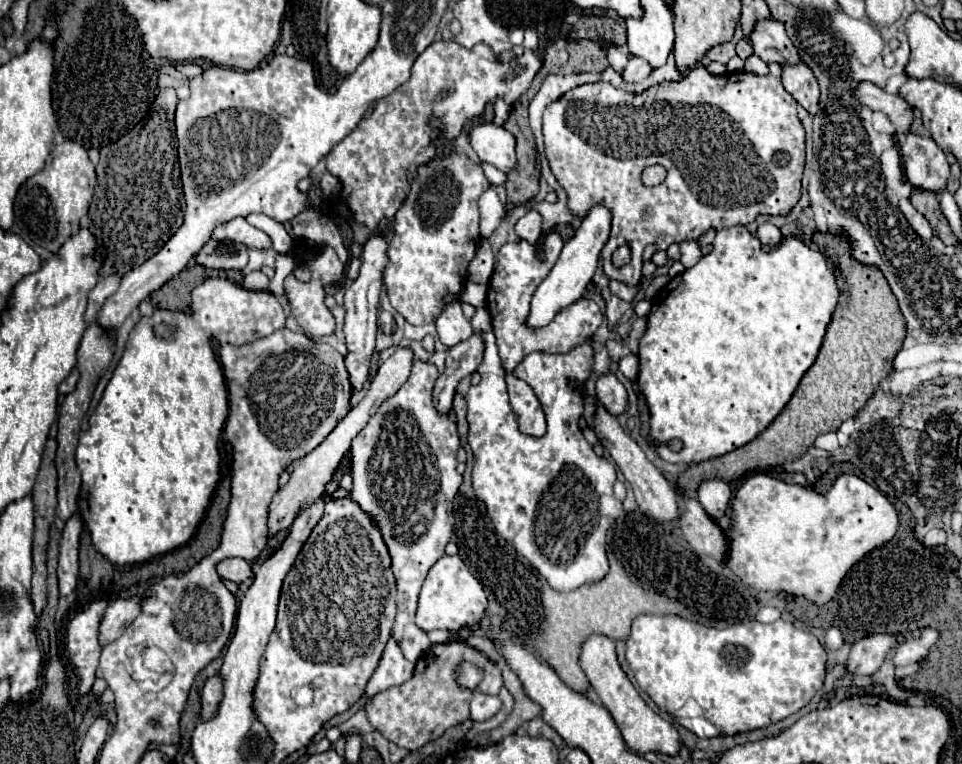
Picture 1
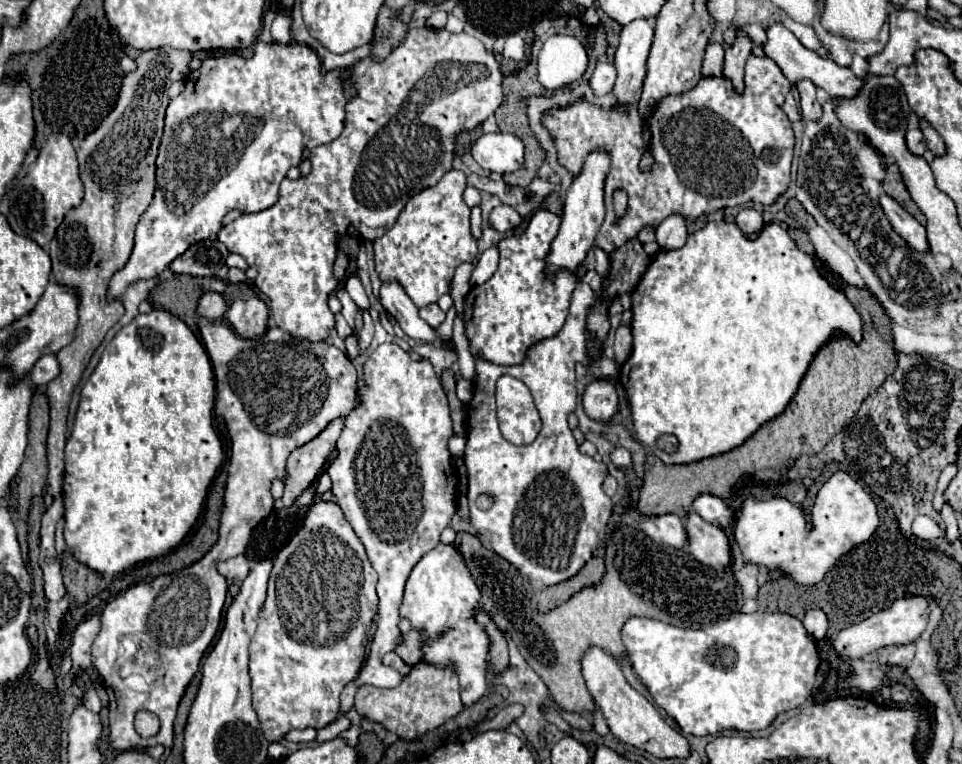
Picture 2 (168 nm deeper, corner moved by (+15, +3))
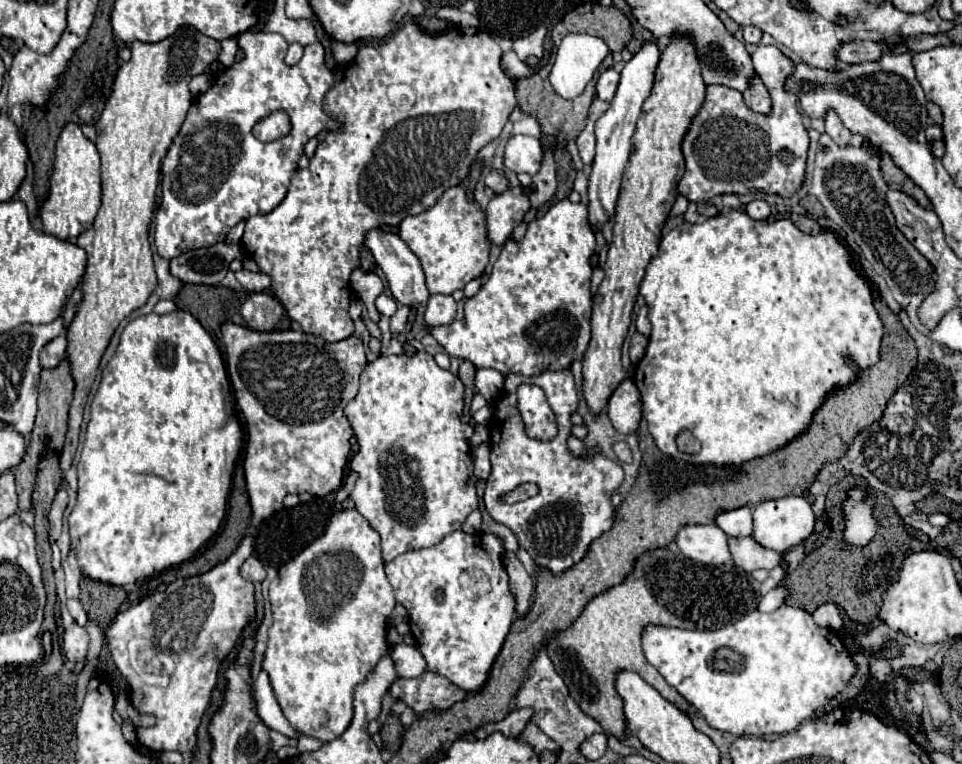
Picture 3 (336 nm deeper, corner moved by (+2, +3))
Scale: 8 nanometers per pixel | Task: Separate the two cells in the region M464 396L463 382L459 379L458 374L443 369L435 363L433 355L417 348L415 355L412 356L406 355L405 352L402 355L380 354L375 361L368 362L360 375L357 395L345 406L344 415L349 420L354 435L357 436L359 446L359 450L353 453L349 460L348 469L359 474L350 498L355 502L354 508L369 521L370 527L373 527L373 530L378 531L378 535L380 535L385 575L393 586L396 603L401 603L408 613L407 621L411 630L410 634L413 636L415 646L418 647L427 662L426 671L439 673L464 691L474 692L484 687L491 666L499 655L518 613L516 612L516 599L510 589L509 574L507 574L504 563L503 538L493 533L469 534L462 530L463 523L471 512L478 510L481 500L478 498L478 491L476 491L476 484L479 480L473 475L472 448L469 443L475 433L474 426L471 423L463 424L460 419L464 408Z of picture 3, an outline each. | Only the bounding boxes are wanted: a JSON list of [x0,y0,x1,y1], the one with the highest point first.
[[344,348,481,562],[384,530,518,692]]

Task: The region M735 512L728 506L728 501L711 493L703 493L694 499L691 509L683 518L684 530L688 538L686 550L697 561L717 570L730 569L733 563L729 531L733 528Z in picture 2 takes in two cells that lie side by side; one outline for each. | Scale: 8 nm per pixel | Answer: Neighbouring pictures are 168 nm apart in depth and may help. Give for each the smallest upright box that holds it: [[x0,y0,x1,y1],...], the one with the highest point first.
[[691,493,735,531],[683,509,733,570]]

